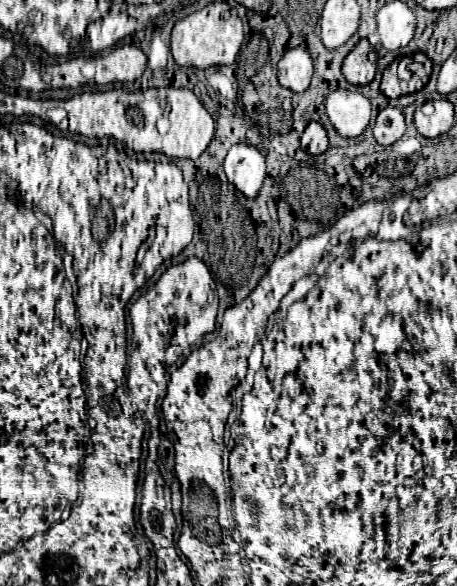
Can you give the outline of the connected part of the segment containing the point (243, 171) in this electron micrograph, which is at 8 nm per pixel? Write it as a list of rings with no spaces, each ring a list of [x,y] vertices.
[[[236,144],[228,150],[224,160],[224,172],[246,198],[256,198],[266,176],[266,158],[256,146]]]

